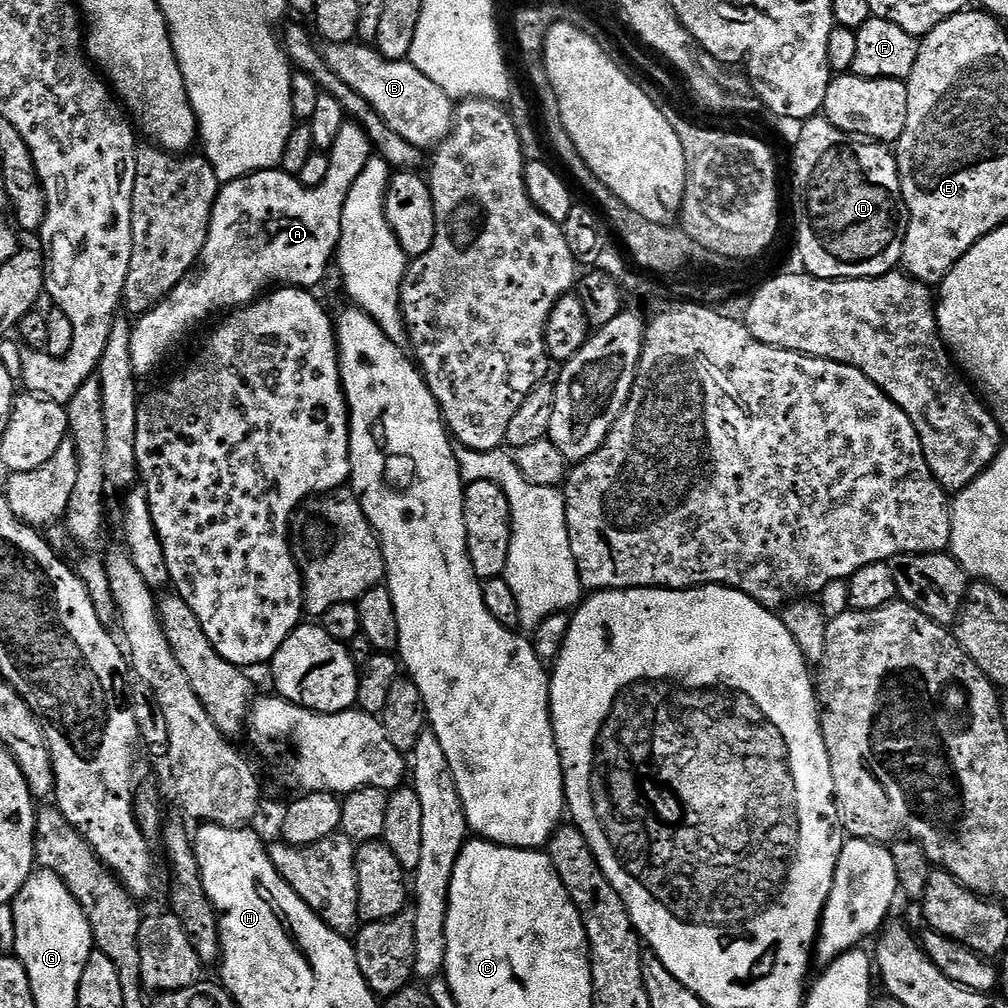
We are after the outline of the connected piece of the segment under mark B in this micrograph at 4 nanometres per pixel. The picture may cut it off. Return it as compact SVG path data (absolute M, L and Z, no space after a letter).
M349 42L346 44L331 44L325 47L323 57L328 71L337 81L350 88L359 99L376 110L377 116L397 136L406 142L410 142L417 150L431 149L440 143L448 134L452 113L453 101L444 94L440 87L430 82L421 71L411 64L411 61L398 62L385 61L375 49L368 44Z

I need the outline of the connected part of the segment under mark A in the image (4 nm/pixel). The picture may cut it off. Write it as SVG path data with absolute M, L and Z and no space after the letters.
M276 171L252 172L237 180L229 180L221 187L212 207L208 237L195 268L182 278L182 282L178 282L178 286L174 286L172 293L164 297L158 307L151 308L135 321L130 338L130 358L137 377L150 375L167 358L168 351L207 316L242 308L277 286L312 290L323 278L328 251L334 248L333 241L331 244L324 237L328 232L324 225L324 196L320 192L304 192L303 186L295 184L292 181L295 179L287 171Z

